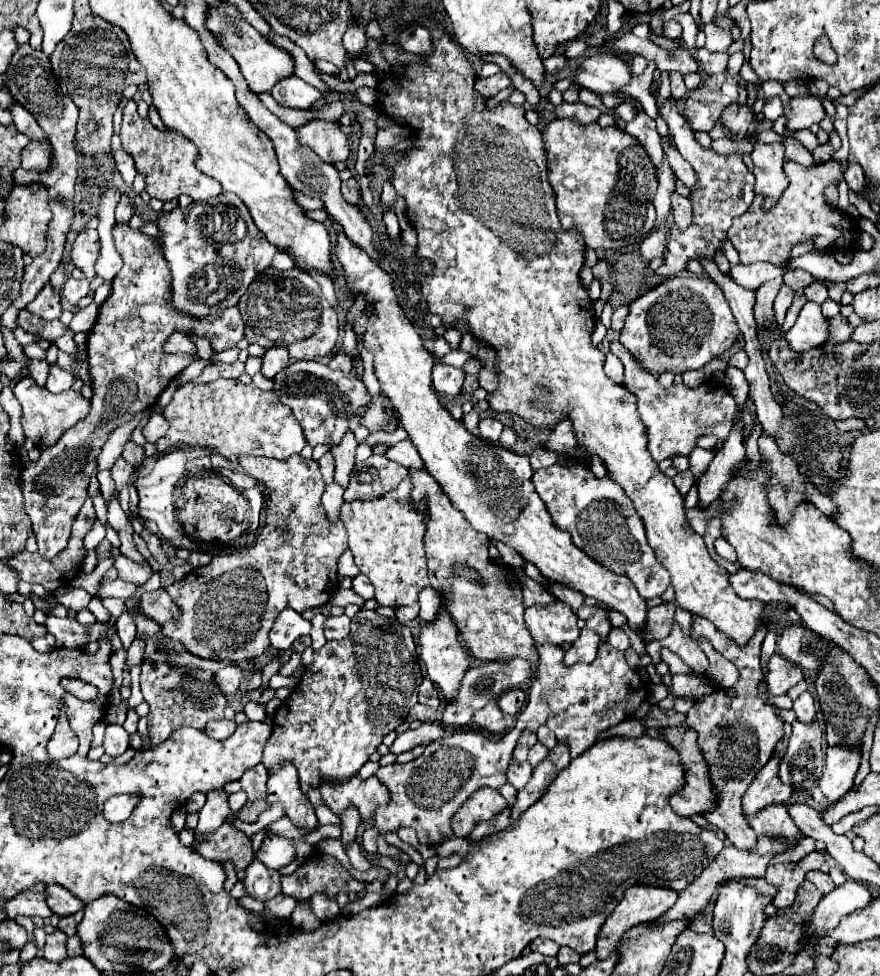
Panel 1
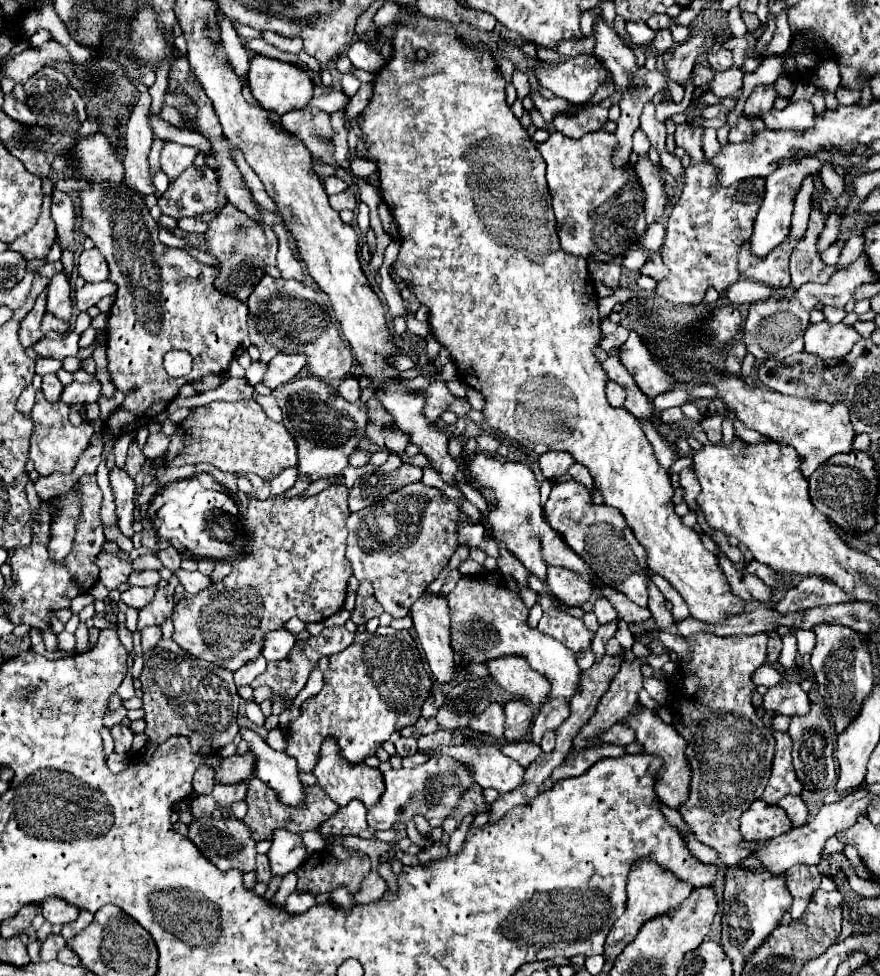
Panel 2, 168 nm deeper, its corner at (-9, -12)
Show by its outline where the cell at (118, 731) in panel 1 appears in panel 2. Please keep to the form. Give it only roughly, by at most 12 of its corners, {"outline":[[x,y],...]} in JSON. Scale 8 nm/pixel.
{"outline":[[115,724],[111,736],[115,752],[127,754],[133,746],[133,732]]}

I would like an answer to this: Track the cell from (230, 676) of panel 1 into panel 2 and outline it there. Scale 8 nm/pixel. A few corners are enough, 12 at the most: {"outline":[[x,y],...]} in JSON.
{"outline":[[263,656],[235,672],[237,688],[251,684],[265,670]]}

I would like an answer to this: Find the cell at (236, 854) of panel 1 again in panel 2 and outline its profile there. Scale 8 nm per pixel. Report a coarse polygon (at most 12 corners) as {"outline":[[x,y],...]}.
{"outline":[[237,818],[189,824],[219,870],[255,870],[255,842]]}

